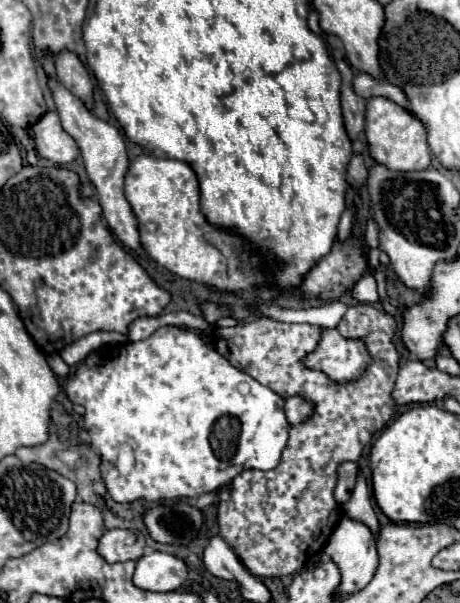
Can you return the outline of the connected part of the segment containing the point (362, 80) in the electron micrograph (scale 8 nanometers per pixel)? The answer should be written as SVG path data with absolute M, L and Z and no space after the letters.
M357 74L355 80L353 80L353 88L363 98L383 96L383 98L387 98L387 100L391 100L391 102L395 102L395 104L399 104L399 106L409 110L407 96L403 96L403 90L395 88L395 84L387 84L385 80L375 80L369 74Z

